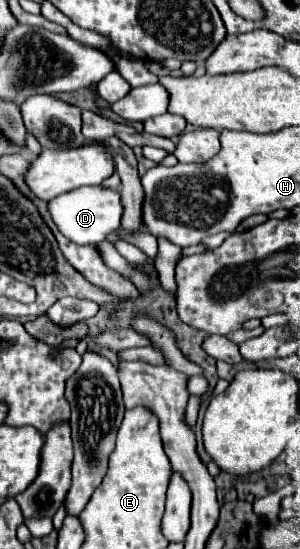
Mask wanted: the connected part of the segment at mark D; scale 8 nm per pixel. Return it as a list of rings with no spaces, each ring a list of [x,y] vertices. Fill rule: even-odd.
[[[79,187],[79,191],[63,193],[49,201],[51,217],[57,223],[59,231],[75,243],[101,243],[107,239],[109,233],[121,227],[121,193],[117,189],[107,187]]]

